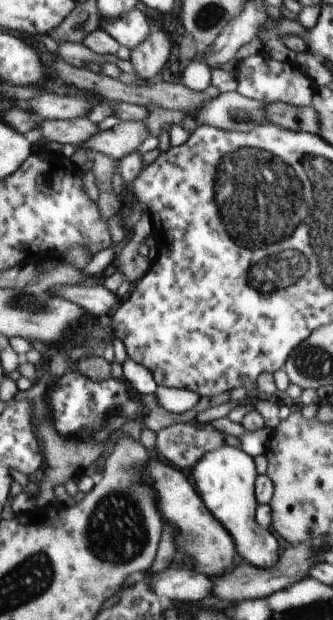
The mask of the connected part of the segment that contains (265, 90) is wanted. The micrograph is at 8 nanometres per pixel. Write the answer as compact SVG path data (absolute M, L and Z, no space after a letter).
M264 52L253 54L236 64L234 79L236 92L249 99L269 102L284 102L295 107L309 106L315 87L305 74L297 69L294 62L278 62Z

